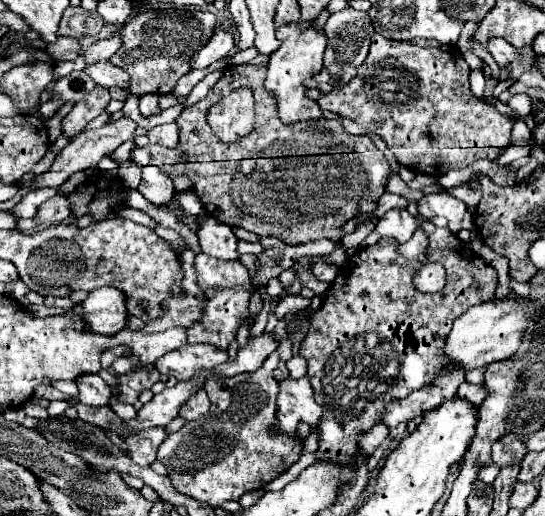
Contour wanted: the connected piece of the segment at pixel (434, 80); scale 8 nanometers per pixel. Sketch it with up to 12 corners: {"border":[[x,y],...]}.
{"border":[[374,33],[324,111],[438,179],[510,145],[456,45]]}

